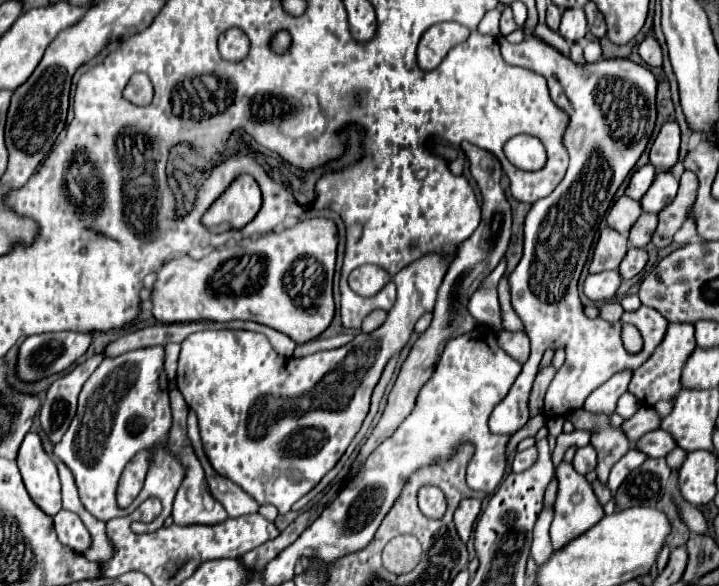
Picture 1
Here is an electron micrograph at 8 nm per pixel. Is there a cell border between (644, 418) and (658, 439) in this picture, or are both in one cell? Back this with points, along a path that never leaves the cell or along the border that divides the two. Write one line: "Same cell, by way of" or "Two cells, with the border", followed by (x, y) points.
Two cells, with the border (635, 446), (636, 441), (639, 440), (641, 436), (644, 436), (645, 434), (647, 434), (647, 432), (652, 432), (653, 430), (660, 429)

